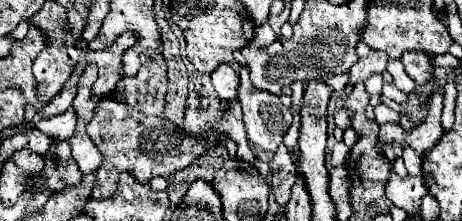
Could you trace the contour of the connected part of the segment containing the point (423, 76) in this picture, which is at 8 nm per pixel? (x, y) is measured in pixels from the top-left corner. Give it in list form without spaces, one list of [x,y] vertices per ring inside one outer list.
[[[406,52],[402,58],[406,74],[414,82],[428,82],[432,78],[432,64],[430,64],[430,54],[424,52]]]

